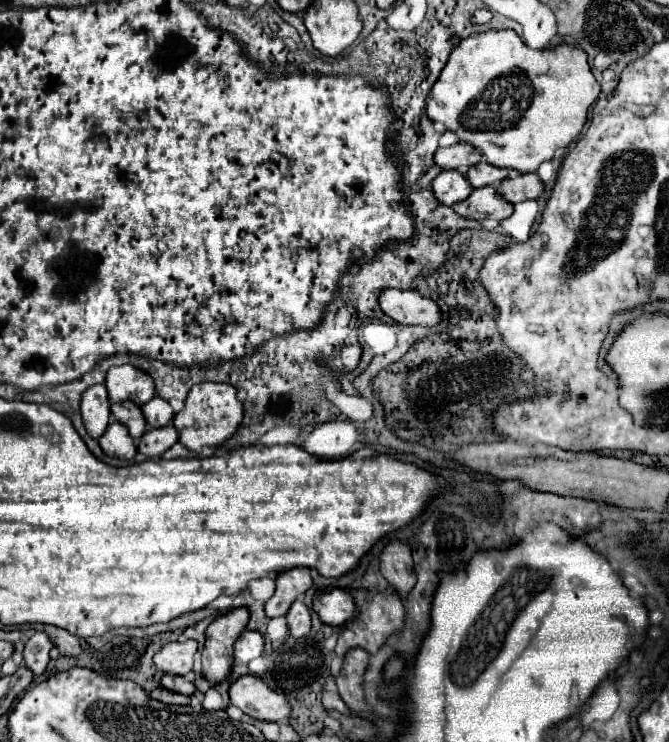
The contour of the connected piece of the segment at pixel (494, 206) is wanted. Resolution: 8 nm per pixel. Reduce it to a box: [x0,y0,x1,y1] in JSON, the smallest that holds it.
[452,187,512,221]

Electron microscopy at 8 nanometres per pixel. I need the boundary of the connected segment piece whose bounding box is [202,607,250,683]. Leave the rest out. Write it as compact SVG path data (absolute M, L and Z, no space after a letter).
M238 607L224 615L218 615L206 627L206 643L202 649L202 673L208 681L218 683L226 679L232 669L234 641L242 635L248 625L248 609Z

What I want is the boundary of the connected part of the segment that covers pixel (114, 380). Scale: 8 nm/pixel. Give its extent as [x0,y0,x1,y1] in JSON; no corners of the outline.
[104,365,154,405]

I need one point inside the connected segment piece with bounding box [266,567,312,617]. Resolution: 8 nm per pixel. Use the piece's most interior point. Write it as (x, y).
(290, 584)

